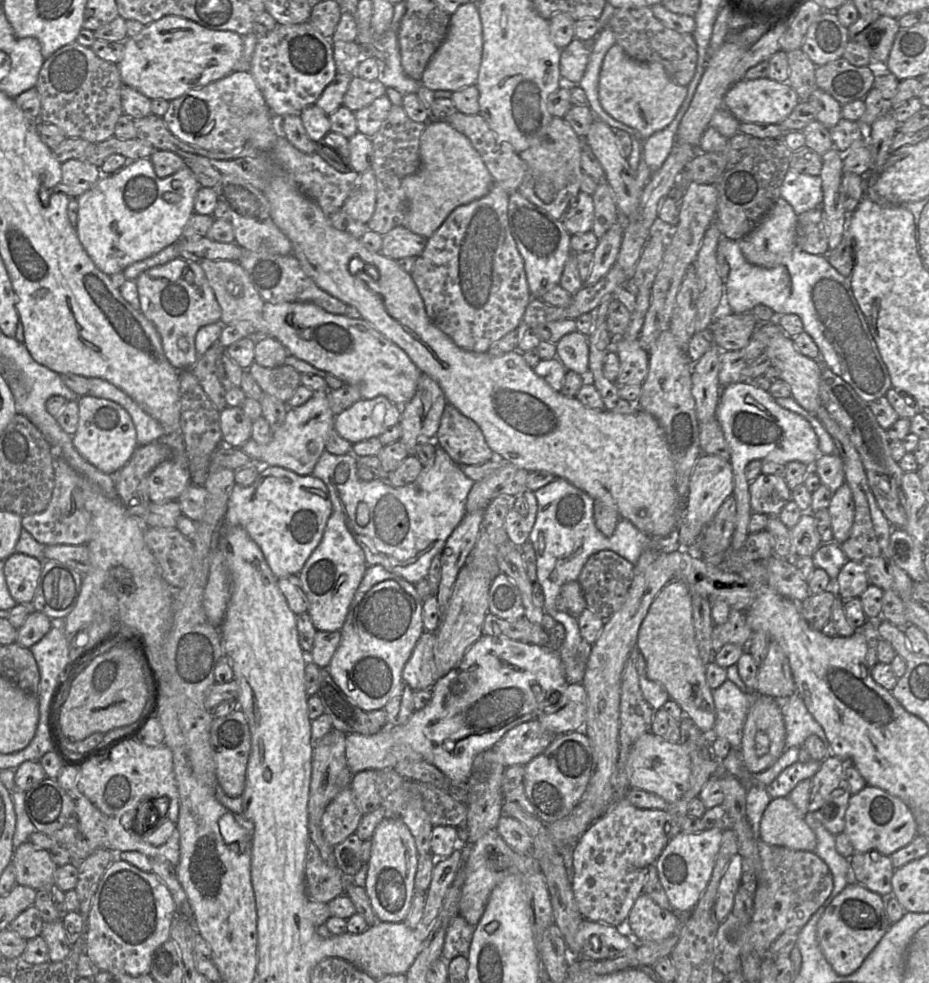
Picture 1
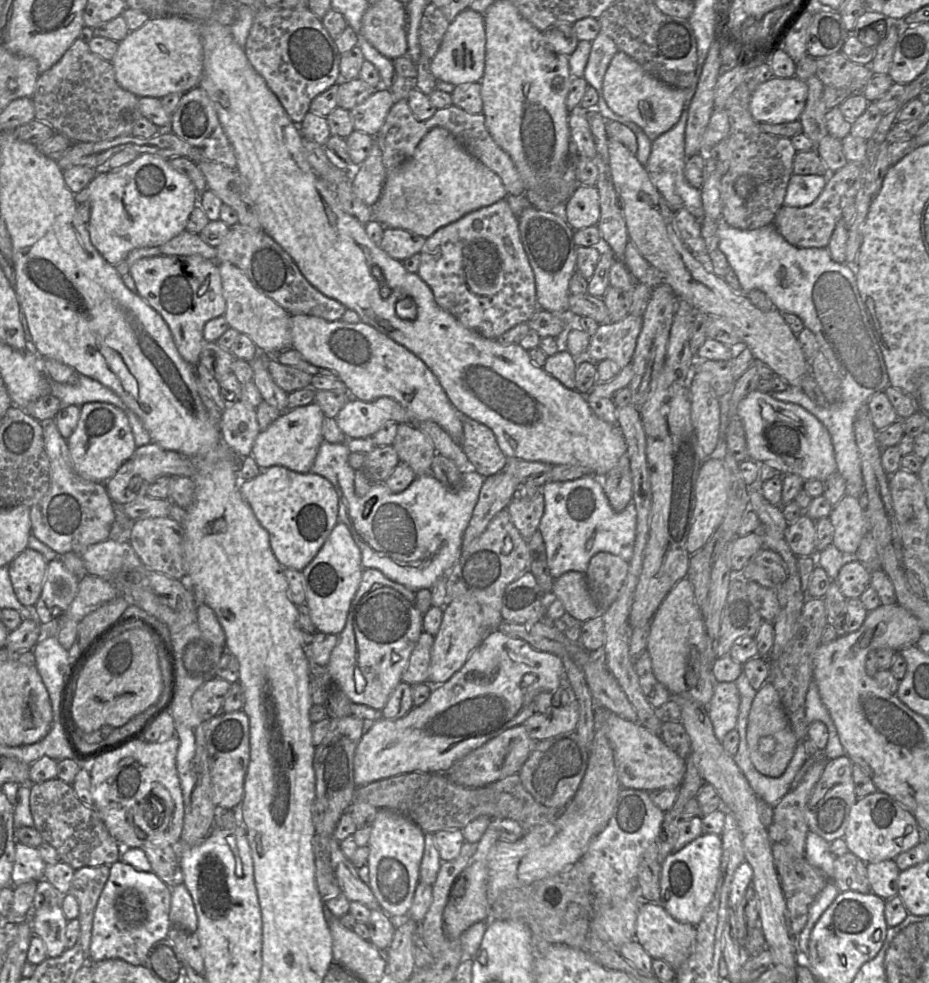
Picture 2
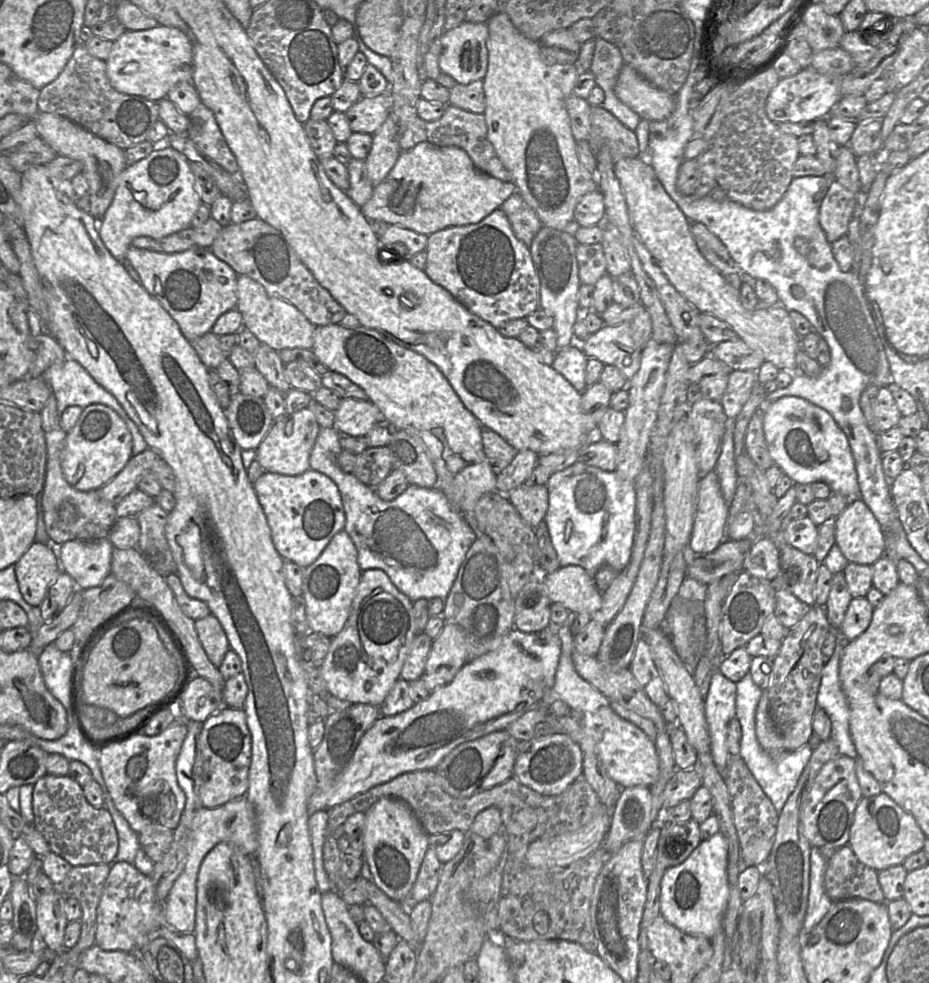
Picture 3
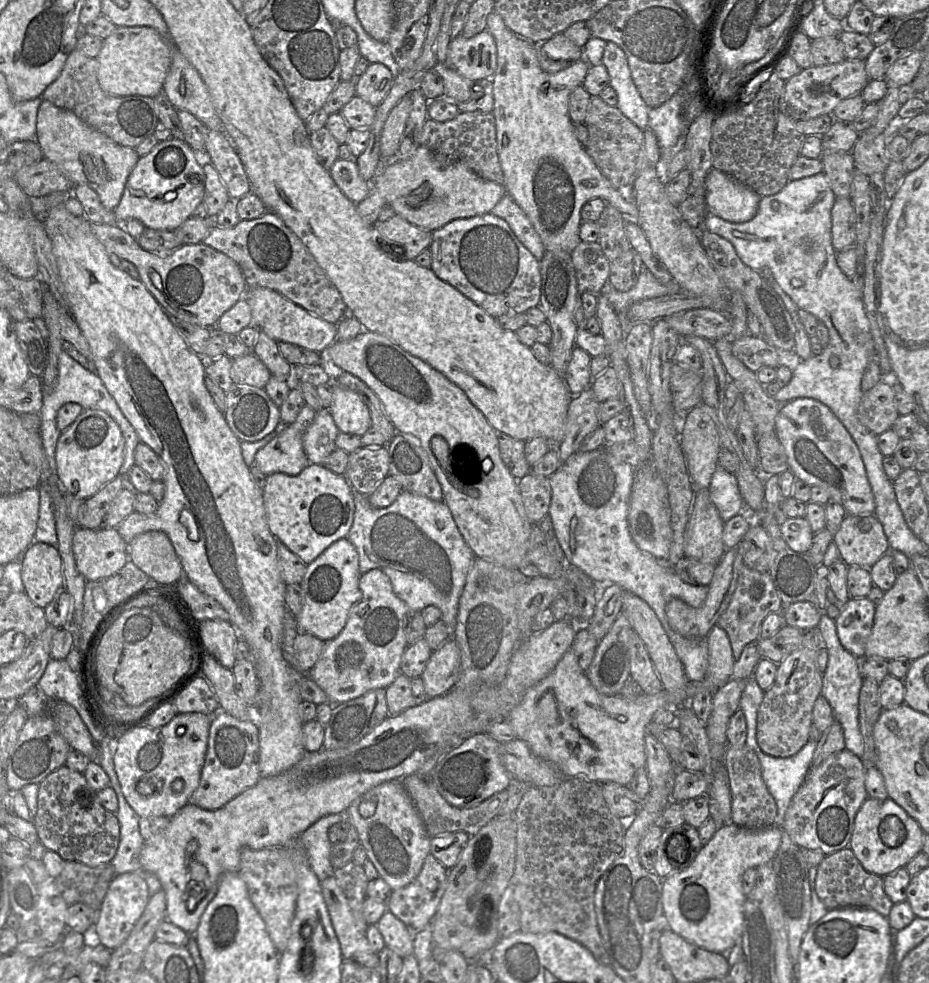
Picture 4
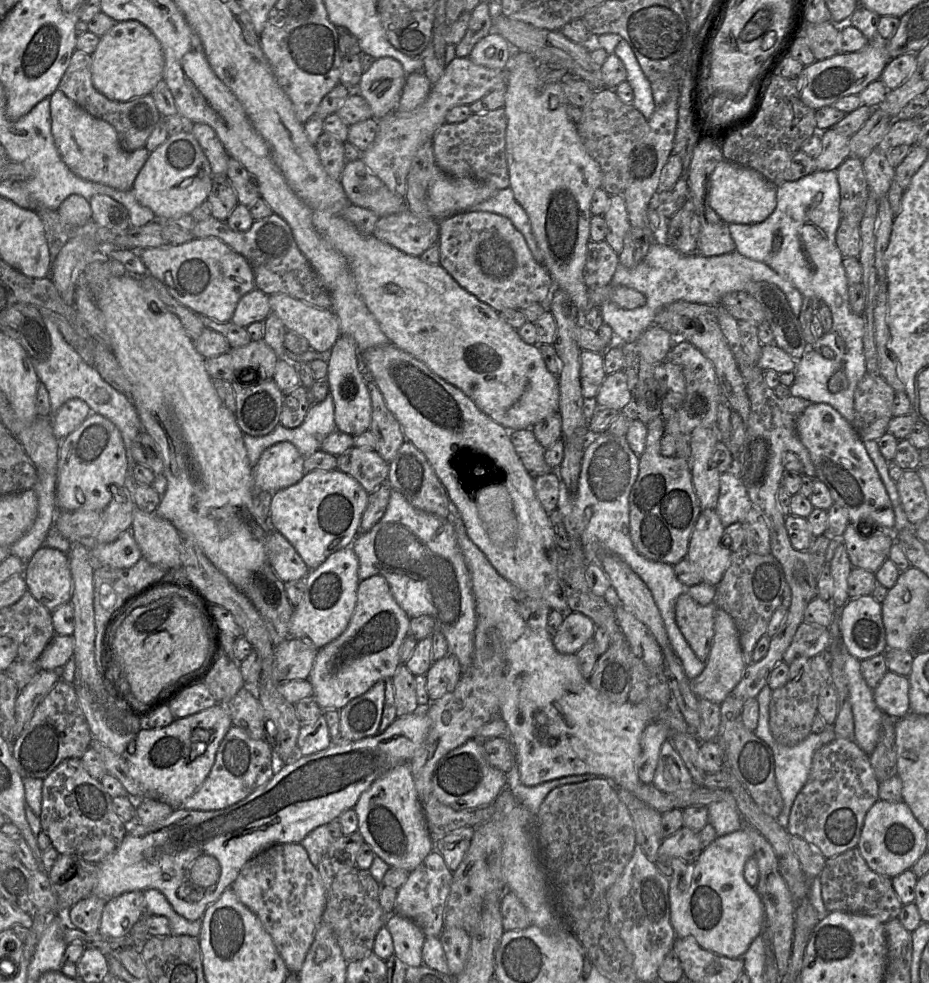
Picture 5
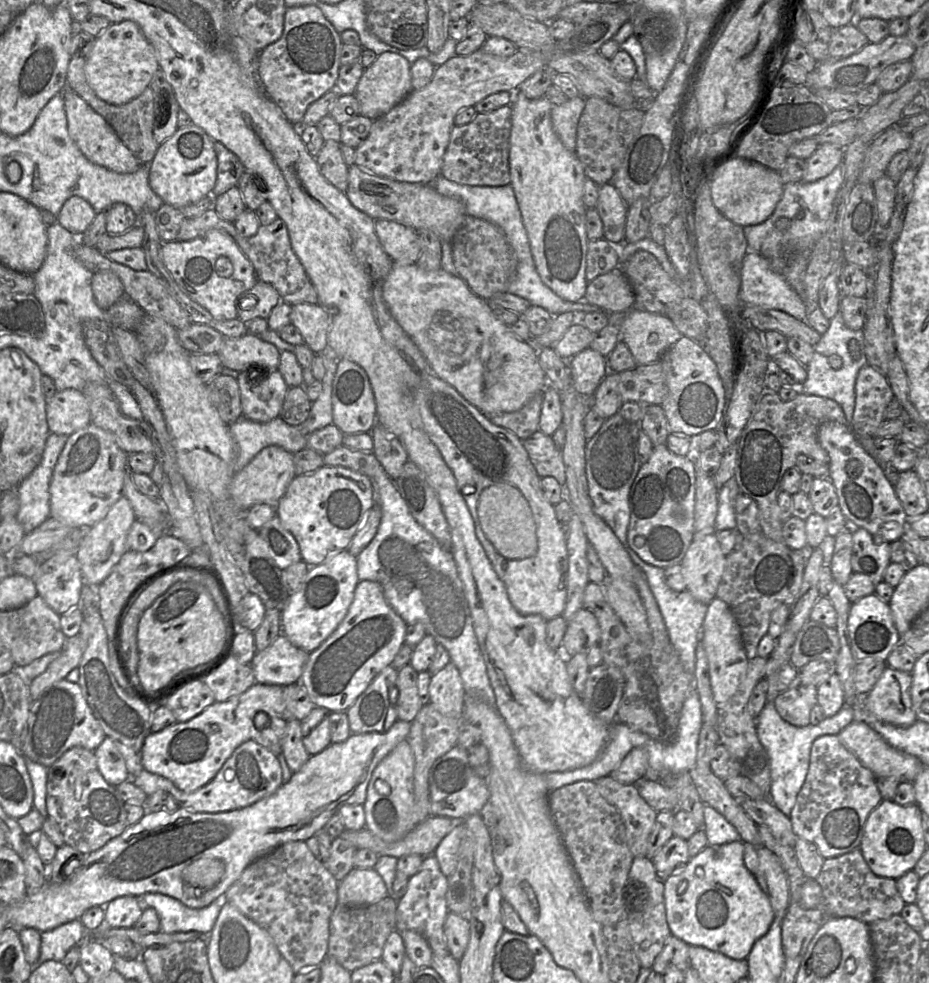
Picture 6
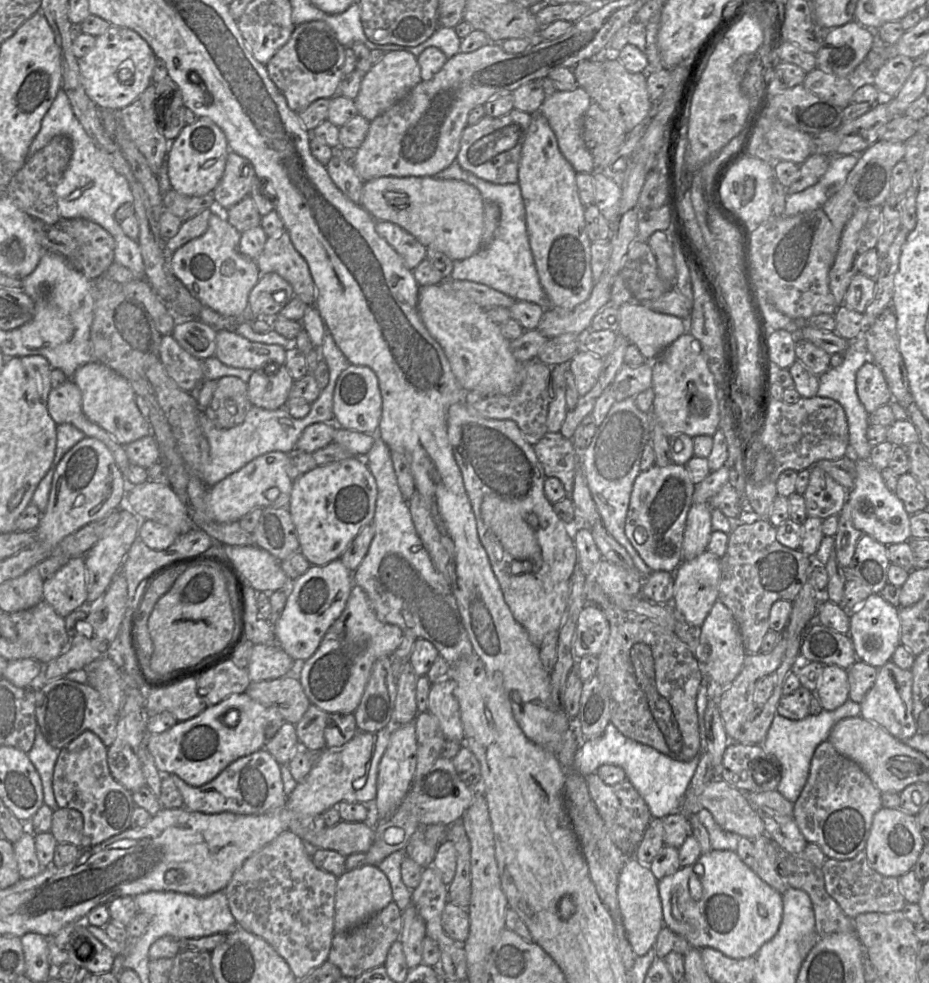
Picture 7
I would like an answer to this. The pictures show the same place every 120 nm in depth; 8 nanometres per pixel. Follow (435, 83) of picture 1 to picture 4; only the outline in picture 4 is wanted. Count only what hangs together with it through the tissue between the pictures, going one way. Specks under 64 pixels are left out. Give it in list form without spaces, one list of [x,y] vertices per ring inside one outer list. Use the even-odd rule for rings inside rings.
[[[484,30],[470,38],[463,35],[452,38],[448,47],[447,63],[473,82],[492,78],[497,67],[494,37]]]

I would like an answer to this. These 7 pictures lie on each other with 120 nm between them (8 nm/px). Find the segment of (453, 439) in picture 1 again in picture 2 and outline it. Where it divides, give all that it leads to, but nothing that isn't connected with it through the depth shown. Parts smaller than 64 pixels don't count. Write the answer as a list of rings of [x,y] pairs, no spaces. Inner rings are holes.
[[[462,416],[463,436],[459,445],[474,471],[484,478],[501,472],[508,458],[499,448],[493,431],[487,426]]]

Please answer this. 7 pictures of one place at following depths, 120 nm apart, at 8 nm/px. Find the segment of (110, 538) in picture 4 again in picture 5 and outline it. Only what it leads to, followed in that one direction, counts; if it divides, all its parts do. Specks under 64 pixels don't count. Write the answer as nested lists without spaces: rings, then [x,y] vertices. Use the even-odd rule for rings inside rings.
[[[130,529],[111,543],[94,545],[90,554],[94,561],[94,570],[96,566],[130,568],[142,557]]]

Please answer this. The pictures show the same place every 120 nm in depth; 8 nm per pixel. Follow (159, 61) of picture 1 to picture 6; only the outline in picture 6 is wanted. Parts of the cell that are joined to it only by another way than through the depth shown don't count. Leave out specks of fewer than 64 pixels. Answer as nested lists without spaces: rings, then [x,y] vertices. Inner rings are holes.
[[[130,20],[111,23],[96,37],[85,61],[85,75],[90,88],[98,98],[112,105],[126,104],[141,95],[158,69],[152,45],[137,24]]]

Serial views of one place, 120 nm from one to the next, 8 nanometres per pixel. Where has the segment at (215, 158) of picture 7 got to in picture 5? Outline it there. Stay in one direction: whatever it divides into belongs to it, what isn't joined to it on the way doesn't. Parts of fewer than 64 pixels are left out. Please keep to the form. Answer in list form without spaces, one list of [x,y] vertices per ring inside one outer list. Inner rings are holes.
[[[189,129],[169,136],[149,153],[137,175],[132,192],[137,201],[149,208],[156,218],[178,218],[191,212],[207,200],[212,188],[209,161]]]

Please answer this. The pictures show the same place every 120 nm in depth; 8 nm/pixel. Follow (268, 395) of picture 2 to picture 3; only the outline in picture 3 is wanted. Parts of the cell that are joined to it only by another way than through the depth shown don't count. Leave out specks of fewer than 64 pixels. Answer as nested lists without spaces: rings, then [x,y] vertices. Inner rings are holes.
[[[260,343],[254,354],[254,367],[262,374],[270,387],[282,393],[287,393],[291,388],[284,375],[284,363],[278,352],[268,345]]]

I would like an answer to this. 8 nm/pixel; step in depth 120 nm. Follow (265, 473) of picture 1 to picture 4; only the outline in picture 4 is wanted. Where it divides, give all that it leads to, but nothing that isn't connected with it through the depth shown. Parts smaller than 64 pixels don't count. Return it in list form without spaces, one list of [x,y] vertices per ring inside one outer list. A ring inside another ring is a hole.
[[[308,464],[296,476],[268,475],[262,496],[269,530],[308,565],[333,542],[347,538],[355,512],[353,491],[345,475],[335,474],[323,465]]]

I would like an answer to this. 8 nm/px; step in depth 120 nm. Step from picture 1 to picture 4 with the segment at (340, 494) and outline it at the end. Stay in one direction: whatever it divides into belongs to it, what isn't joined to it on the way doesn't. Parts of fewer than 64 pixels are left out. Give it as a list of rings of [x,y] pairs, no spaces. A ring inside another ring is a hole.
[[[322,408],[315,413],[302,438],[303,448],[310,464],[322,465],[326,457],[336,448],[335,439],[339,432],[329,409]],[[353,491],[355,512],[347,535],[358,553],[360,574],[380,569],[390,579],[394,593],[412,612],[436,606],[441,611],[441,621],[453,636],[459,598],[476,557],[462,537],[449,508],[444,501],[433,501],[409,491],[401,491],[396,500],[386,508],[372,507],[367,497],[368,495]]]

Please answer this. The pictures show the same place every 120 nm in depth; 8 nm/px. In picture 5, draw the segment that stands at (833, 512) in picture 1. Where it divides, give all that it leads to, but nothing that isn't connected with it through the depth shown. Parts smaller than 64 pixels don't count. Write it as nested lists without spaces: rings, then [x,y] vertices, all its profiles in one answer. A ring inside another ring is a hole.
[[[849,523],[841,537],[844,543],[851,564],[855,568],[861,568],[866,571],[875,573],[880,566],[888,559],[890,548],[894,541],[893,532],[873,532],[872,534],[865,534],[865,536],[858,533],[858,523]]]

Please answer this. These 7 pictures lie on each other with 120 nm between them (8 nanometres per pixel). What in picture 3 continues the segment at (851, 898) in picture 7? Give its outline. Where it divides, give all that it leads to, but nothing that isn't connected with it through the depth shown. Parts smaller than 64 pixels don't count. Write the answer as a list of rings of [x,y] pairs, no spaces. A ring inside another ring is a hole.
[[[848,845],[837,849],[827,860],[824,889],[833,902],[863,899],[887,903],[878,882],[878,872],[861,863]]]

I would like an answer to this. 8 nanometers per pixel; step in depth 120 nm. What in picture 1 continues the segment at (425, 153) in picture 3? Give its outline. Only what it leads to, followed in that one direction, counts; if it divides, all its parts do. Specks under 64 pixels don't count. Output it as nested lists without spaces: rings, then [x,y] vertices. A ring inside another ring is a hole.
[[[430,119],[420,137],[420,167],[402,181],[406,196],[402,226],[428,239],[455,208],[484,197],[493,184],[470,140],[447,122]]]

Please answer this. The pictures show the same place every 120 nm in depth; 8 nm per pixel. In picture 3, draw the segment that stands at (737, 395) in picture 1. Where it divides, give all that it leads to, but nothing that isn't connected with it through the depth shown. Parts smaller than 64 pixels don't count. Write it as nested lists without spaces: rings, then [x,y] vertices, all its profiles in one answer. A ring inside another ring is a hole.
[[[786,396],[778,399],[772,404],[765,404],[764,407],[758,410],[763,410],[763,430],[765,435],[765,440],[767,448],[771,458],[773,459],[776,466],[778,466],[783,474],[786,474],[795,484],[812,484],[814,482],[825,483],[832,491],[836,491],[843,495],[847,499],[847,505],[851,502],[861,499],[861,491],[858,484],[857,471],[855,467],[855,461],[851,452],[851,448],[847,439],[847,436],[843,430],[839,427],[834,418],[823,408],[812,404],[811,402],[795,396]]]

